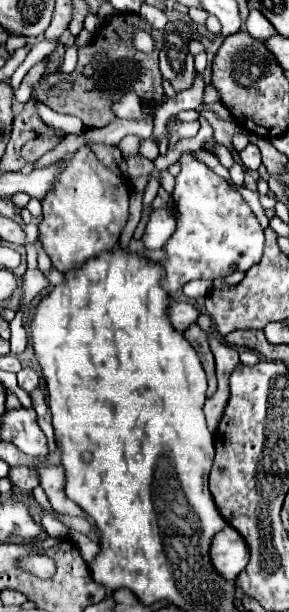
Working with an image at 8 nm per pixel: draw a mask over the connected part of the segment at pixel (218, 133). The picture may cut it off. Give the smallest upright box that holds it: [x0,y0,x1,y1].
[200,110,240,148]

